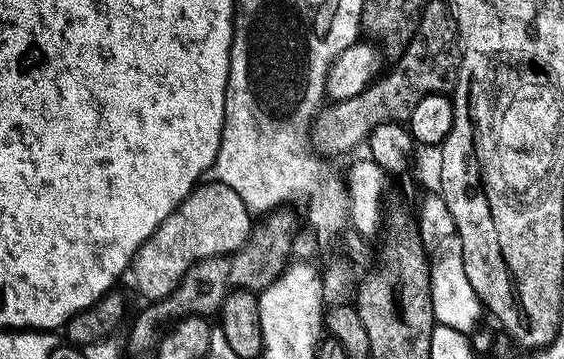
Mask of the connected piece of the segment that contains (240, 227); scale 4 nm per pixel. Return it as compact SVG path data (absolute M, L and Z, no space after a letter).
M210 180L209 185L201 183L188 193L187 199L179 203L174 213L169 213L167 219L157 228L147 240L137 249L137 254L131 259L131 274L137 289L146 298L146 302L155 302L162 297L171 295L179 287L183 275L187 275L189 268L208 257L224 257L226 253L233 253L245 246L245 240L255 228L254 218L248 207L244 205L243 199L231 191L231 187L221 185L218 181Z

